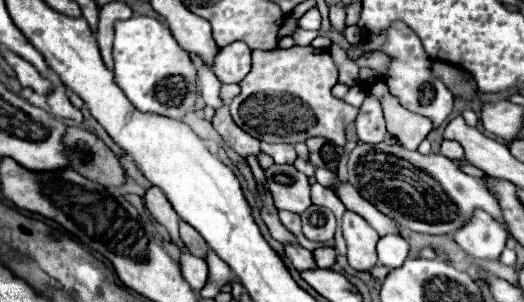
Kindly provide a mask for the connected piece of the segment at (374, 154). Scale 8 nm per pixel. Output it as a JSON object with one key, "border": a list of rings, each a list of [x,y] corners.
{"border":[[[359,142],[349,154],[349,184],[385,216],[415,232],[455,234],[471,220],[475,208],[483,208],[507,230],[499,202],[487,192],[487,186],[465,174],[455,160],[443,154],[421,154],[419,150],[407,150],[403,144],[379,142],[371,146]]]}

